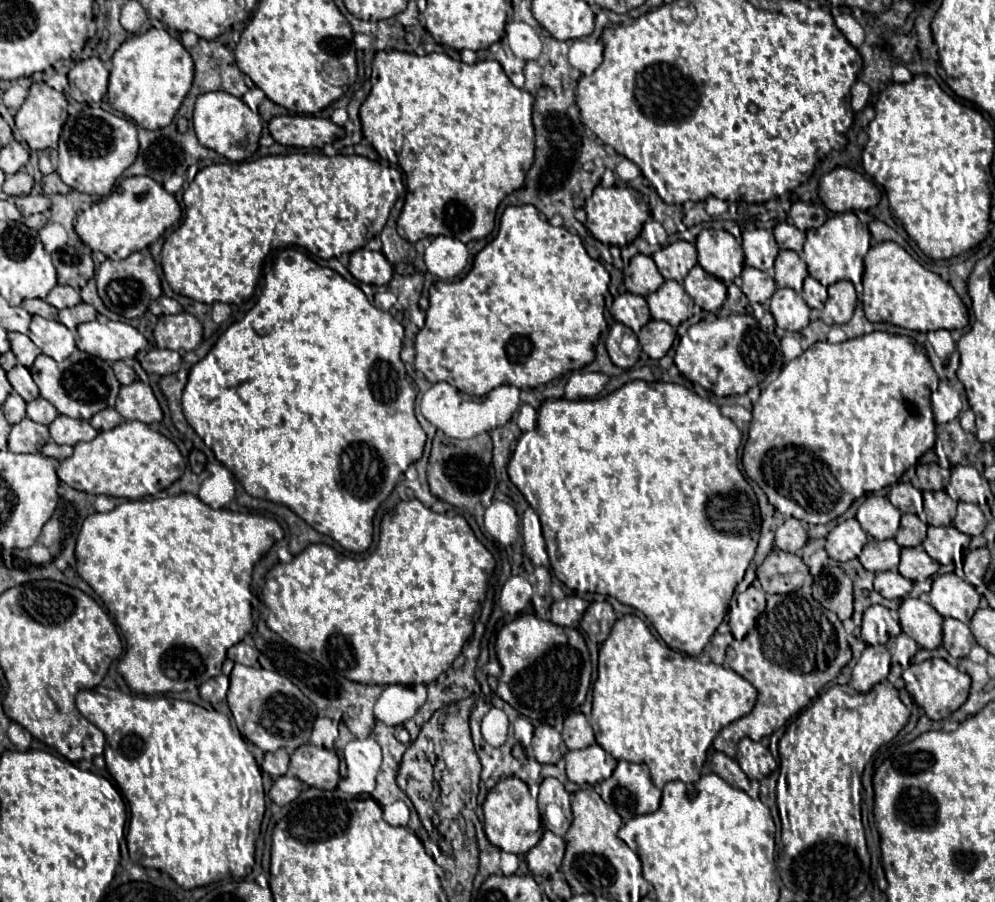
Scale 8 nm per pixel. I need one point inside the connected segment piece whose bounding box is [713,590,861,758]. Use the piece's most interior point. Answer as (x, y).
(798, 646)

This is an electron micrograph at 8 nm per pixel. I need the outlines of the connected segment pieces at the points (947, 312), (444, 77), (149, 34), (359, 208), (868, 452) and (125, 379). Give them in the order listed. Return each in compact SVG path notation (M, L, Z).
M879 242L867 252L861 302L865 308L865 316L871 322L891 322L907 330L961 330L969 324L967 306L957 296L953 286L939 274L923 268L897 242Z
M399 50L377 52L371 82L373 88L359 110L363 136L373 148L375 132L389 136L407 180L407 200L397 220L397 232L409 242L427 236L453 236L465 244L491 234L499 202L521 188L525 174L533 164L533 96L513 86L495 60L483 60L469 66L447 54L417 56Z
M149 28L145 34L125 40L113 54L111 64L109 104L145 130L171 124L193 82L193 60L185 46L167 30Z
M305 152L207 166L197 172L185 190L185 220L163 244L163 274L173 292L181 296L203 304L241 304L253 296L257 280L262 276L263 258L271 249L295 244L327 260L367 246L367 242L383 230L397 200L397 191L401 193L404 186L401 180L396 180L401 175L397 171L390 165L357 154L329 158L325 154Z
M875 330L871 334L857 336L857 338L841 342L841 344L815 342L799 358L787 362L785 368L781 370L781 374L761 390L759 400L753 404L753 422L751 422L749 440L747 440L747 446L743 452L745 474L761 486L761 490L767 494L769 502L781 514L793 516L807 524L827 524L827 522L839 518L853 504L853 500L861 498L863 494L877 492L889 484L895 484L909 466L913 466L927 450L933 448L935 420L933 420L933 412L931 412L931 394L937 390L938 385L939 378L927 358L923 346L915 344L915 340L909 336Z
M115 362L115 364L113 364L113 372L115 372L115 376L117 376L117 380L119 380L121 384L131 384L131 382L135 380L133 368L129 368L125 362Z

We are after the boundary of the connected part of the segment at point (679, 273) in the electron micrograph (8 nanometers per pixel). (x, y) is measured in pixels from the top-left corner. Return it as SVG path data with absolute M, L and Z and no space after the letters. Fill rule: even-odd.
M677 240L657 250L653 260L665 280L677 280L681 284L687 272L697 264L697 248L685 240Z

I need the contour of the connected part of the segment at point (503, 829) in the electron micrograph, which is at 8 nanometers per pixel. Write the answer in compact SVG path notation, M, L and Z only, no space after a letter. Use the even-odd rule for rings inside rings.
M503 778L497 782L493 790L489 790L485 802L483 802L483 820L485 820L485 834L489 842L505 852L513 854L525 854L529 852L543 836L541 826L541 814L537 810L537 800L531 798L527 784L517 778Z

